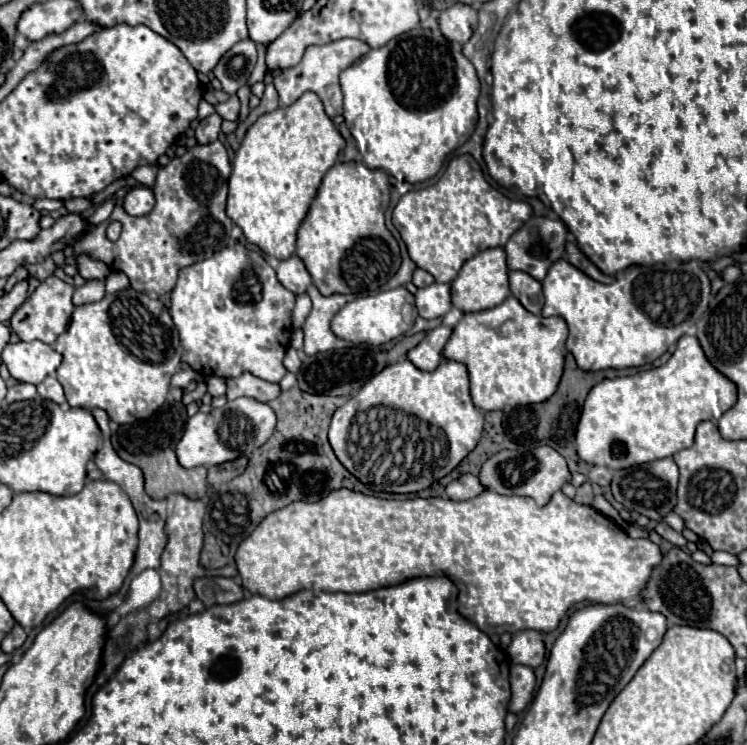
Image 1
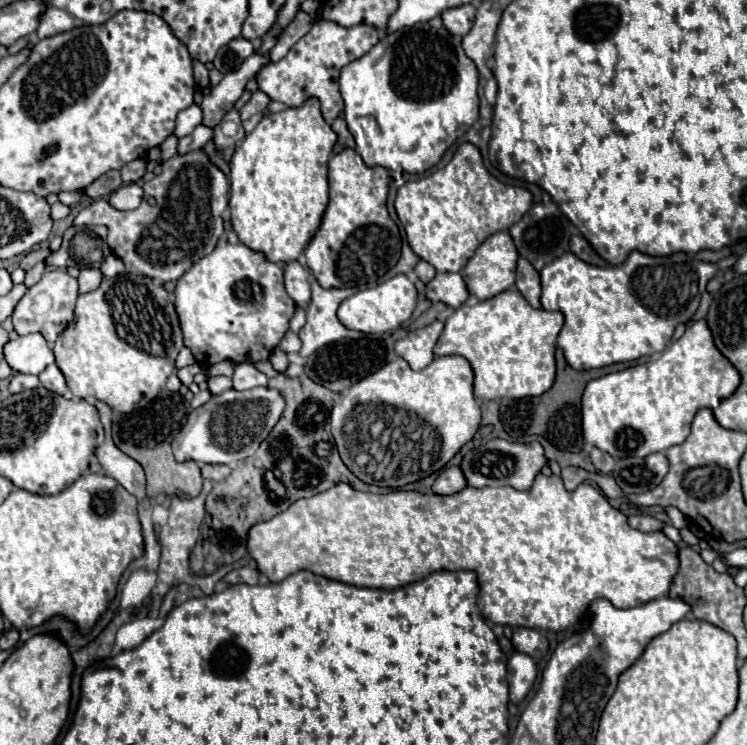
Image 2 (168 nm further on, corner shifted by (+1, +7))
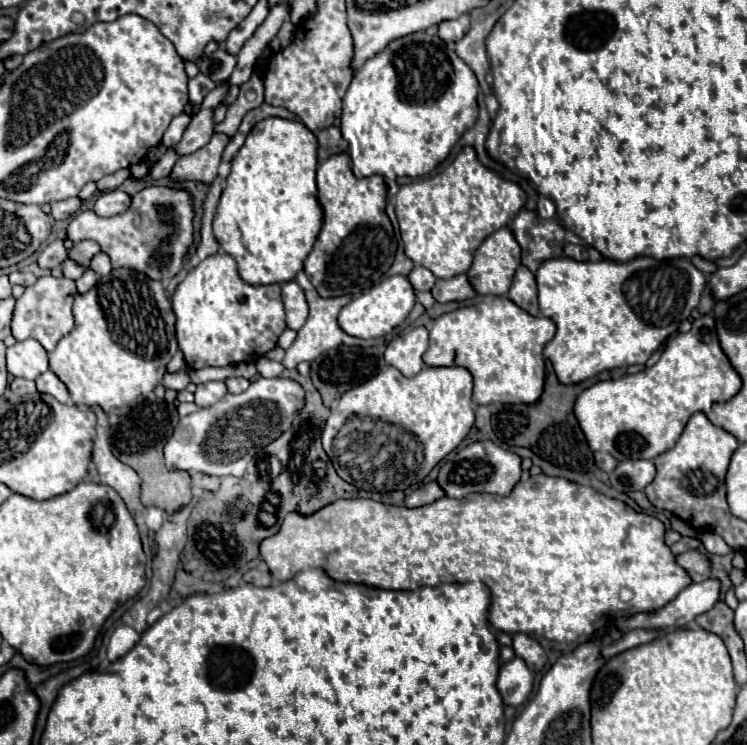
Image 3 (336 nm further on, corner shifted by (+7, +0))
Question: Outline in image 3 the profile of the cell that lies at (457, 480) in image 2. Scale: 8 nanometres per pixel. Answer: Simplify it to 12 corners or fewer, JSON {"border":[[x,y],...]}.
{"border":[[433,480],[405,498],[409,508],[431,504],[445,496]]}

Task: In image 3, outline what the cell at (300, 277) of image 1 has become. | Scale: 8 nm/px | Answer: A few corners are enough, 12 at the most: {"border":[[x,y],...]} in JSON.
{"border":[[283,282],[287,326],[299,330],[309,316],[305,292]]}

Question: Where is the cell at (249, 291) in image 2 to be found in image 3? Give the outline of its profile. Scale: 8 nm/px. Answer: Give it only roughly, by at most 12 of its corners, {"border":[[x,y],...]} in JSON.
{"border":[[217,252],[175,288],[187,366],[255,362],[287,328],[279,284]]}

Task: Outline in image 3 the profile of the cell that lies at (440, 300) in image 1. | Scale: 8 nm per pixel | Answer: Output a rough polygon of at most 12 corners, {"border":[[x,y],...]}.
{"border":[[467,274],[437,280],[437,302],[463,302],[475,296]]}

